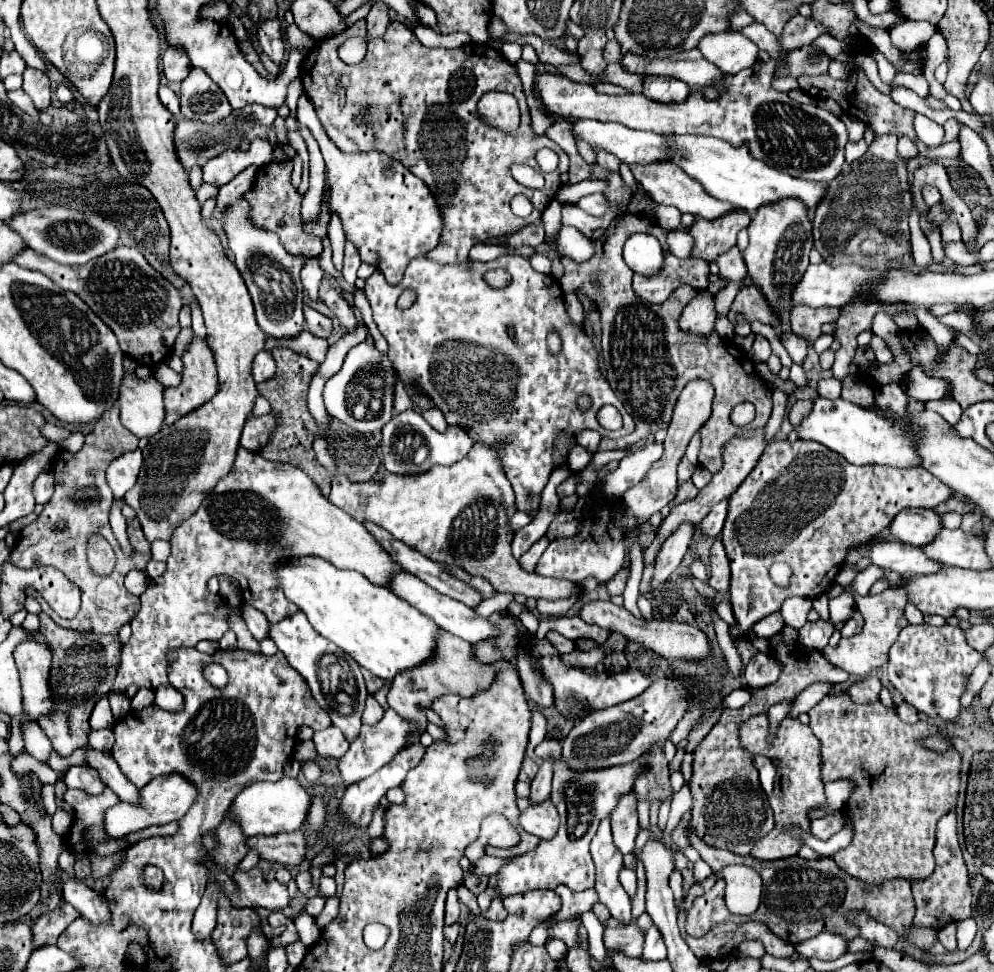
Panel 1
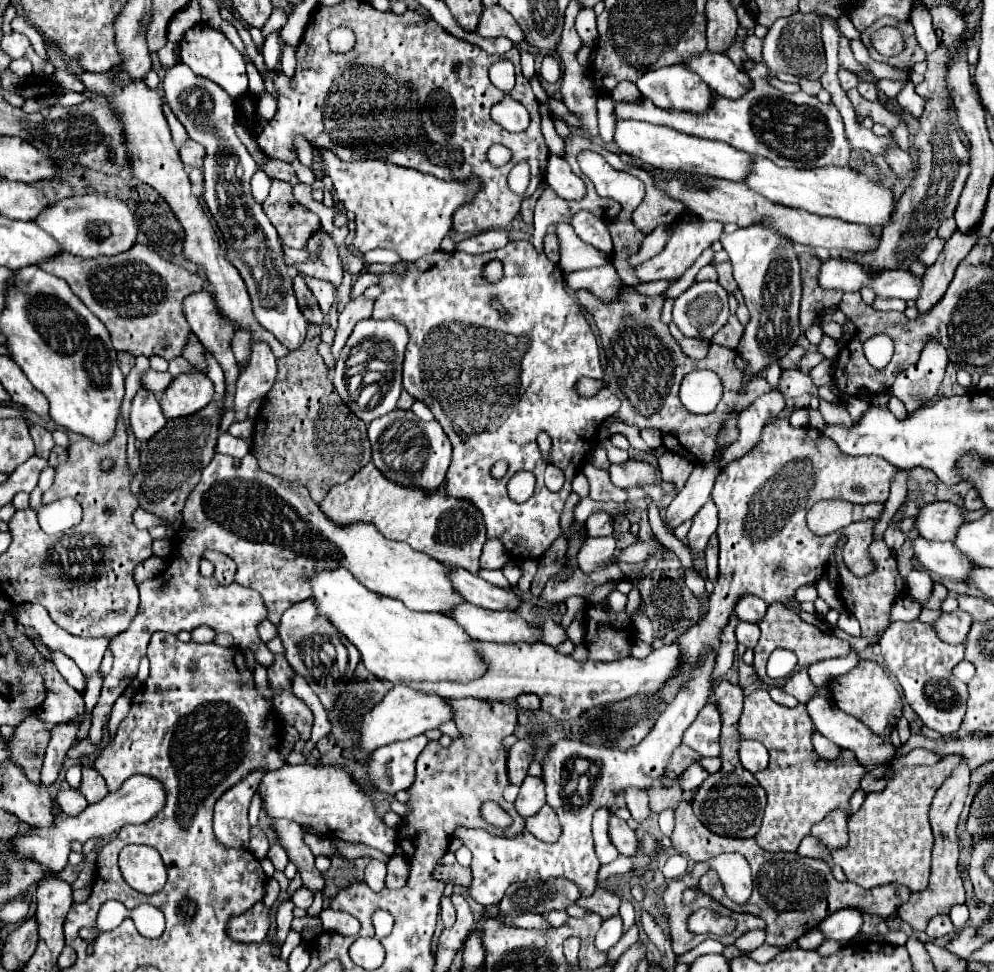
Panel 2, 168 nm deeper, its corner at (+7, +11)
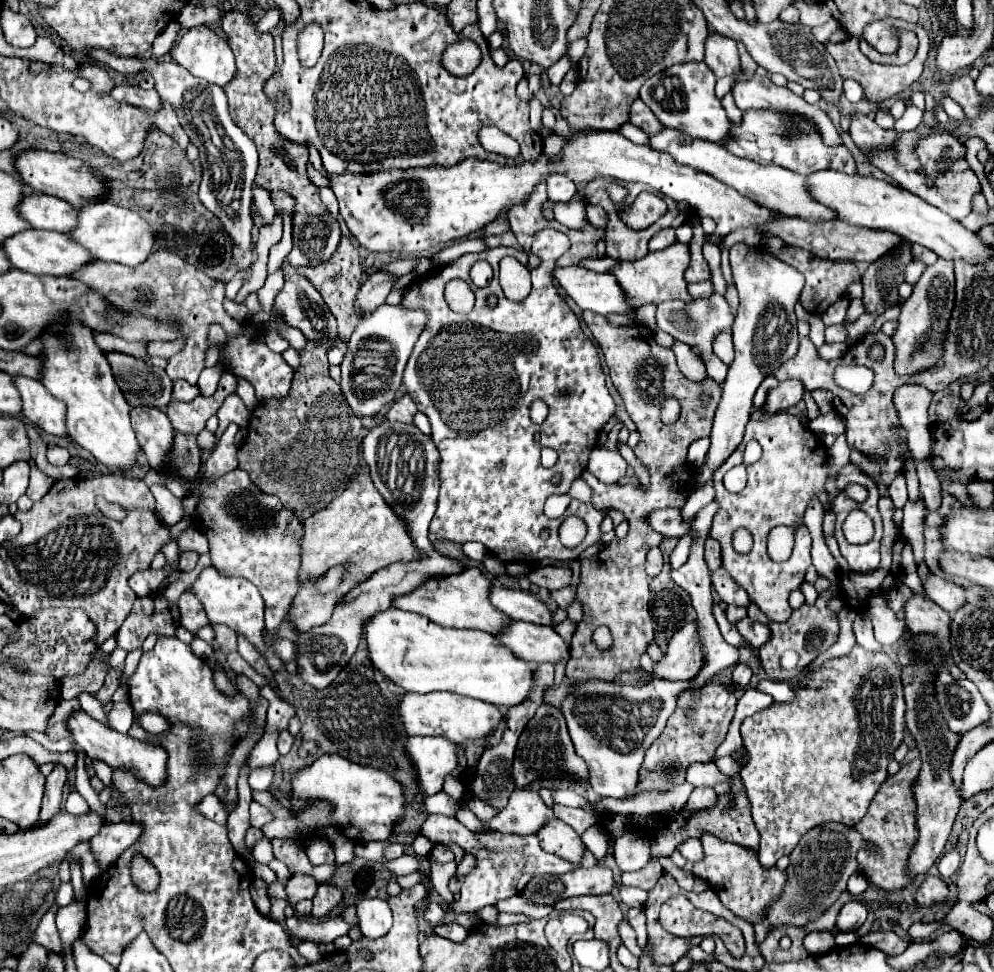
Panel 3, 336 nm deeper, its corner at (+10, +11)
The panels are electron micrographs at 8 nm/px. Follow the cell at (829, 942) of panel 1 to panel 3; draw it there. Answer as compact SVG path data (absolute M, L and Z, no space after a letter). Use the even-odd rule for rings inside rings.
M849 901L841 907L837 915L837 931L857 931L867 919L867 907L861 901Z

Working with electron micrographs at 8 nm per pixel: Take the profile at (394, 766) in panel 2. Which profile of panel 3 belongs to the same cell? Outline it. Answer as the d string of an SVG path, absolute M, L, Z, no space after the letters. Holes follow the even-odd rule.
M407 737L405 739L407 759L411 759L419 791L423 795L433 795L443 789L445 775L453 773L459 777L457 771L457 755L455 747L447 739L439 737Z

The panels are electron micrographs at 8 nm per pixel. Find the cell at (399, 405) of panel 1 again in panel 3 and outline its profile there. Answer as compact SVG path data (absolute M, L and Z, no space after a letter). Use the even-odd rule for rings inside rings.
M403 393L397 397L397 401L389 407L387 411L387 419L389 421L401 421L401 423L413 423L413 415L417 413L417 407L413 403L413 399Z

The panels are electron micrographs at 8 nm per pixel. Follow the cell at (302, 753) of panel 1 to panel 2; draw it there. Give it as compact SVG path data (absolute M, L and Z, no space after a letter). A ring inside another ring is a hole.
M282 691L274 697L274 711L284 723L290 723L300 733L302 741L310 741L310 731L314 723L312 711L290 691Z

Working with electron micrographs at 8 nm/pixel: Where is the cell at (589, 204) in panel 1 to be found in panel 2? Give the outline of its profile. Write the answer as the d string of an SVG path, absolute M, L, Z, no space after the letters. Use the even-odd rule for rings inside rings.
M550 155L546 167L546 183L562 199L582 199L582 193L586 193L584 181L576 177L568 163L558 155Z

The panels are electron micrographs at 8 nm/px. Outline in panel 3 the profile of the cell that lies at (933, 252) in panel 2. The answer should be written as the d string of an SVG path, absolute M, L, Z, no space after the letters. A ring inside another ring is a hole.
M919 259L911 261L905 268L905 282L914 285L923 274L923 269L925 269L923 261L919 261Z

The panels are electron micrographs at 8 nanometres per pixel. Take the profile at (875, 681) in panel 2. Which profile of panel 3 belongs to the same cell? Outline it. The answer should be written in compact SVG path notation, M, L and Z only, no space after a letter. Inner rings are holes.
M855 647L847 657L831 659L811 677L799 679L795 691L795 701L773 701L769 707L747 717L741 725L743 745L751 755L749 765L741 769L741 777L751 801L753 821L761 835L759 861L765 867L789 855L799 843L799 837L815 825L837 821L853 827L865 815L873 795L885 781L889 755L893 755L903 741L905 699L901 669L887 653L869 653Z

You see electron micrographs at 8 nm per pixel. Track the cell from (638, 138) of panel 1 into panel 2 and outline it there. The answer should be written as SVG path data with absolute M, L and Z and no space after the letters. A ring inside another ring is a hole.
M620 119L616 123L614 141L622 149L622 153L638 155L644 163L650 163L654 167L662 167L668 171L682 169L682 171L692 171L692 173L740 183L742 179L746 179L750 175L750 169L752 169L752 159L744 151L738 151L726 143L714 143L708 139L690 137L690 135L680 133L672 127L652 125L646 121L634 121L634 119L624 121L624 119Z

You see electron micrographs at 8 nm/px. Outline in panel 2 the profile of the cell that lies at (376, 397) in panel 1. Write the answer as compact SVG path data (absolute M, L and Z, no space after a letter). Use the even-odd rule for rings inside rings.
M362 319L356 323L350 339L346 341L338 363L336 363L336 371L334 371L334 387L340 393L340 397L344 399L344 403L350 407L350 411L354 411L354 415L358 415L364 423L372 423L374 419L390 413L396 409L398 397L402 393L402 363L404 363L404 351L408 345L408 329L392 319ZM370 371L378 371L384 375L384 379L380 379L378 391L376 395L370 399L370 403L366 407L358 405L358 393L362 389L362 379L364 373Z

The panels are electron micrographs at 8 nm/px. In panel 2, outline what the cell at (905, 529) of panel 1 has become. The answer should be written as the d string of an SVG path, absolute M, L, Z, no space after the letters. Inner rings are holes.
M948 501L924 505L916 517L920 537L930 541L954 541L958 529L966 523L962 507Z

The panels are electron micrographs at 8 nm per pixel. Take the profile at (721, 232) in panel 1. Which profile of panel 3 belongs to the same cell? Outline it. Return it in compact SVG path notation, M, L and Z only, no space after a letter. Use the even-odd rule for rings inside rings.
M673 243L661 251L653 251L643 259L631 261L631 263L617 263L617 267L611 269L611 273L617 277L619 285L627 293L631 305L637 309L645 303L661 303L667 299L681 299L691 301L691 295L687 293L685 283L685 269L689 263L689 245L687 243Z

